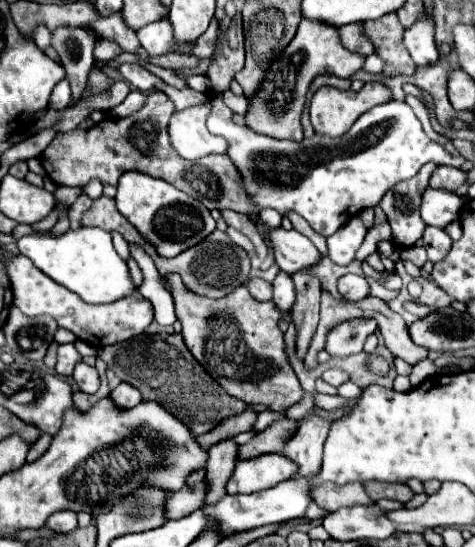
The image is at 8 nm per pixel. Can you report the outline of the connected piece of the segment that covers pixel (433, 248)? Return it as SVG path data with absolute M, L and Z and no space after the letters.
M426 227L422 241L424 241L424 249L428 251L428 259L432 263L438 263L440 259L444 259L452 247L452 239L446 235L444 229L438 229L438 227Z

